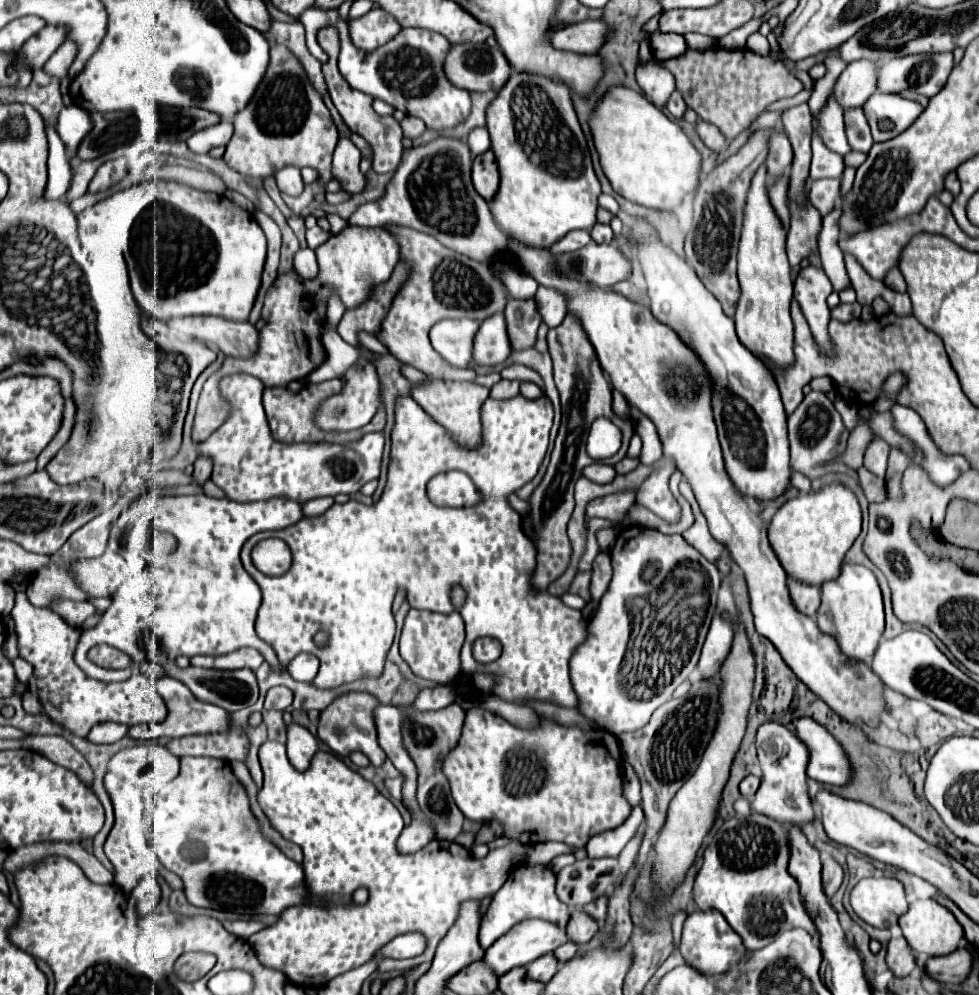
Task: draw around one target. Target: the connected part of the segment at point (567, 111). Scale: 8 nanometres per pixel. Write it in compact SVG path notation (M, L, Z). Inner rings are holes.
M515 72L487 108L487 130L501 174L501 188L493 198L491 212L507 236L529 246L549 248L571 230L589 230L597 224L595 214L599 208L597 198L601 194L601 184L595 176L587 140L577 120L571 92L565 84Z

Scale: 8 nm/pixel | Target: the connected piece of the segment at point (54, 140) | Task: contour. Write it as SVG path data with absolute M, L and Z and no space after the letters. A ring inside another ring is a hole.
M47 126L47 138L49 138L49 180L45 186L45 198L47 200L59 200L71 186L71 164L69 164L69 156L65 150L65 144L61 142L59 134L55 132L55 128Z

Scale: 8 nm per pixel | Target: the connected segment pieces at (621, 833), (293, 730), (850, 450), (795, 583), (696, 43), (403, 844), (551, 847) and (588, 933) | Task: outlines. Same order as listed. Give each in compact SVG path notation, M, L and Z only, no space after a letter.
M633 806L629 818L619 828L613 828L613 830L609 830L605 834L597 834L587 842L585 850L587 850L589 858L619 856L619 852L625 848L625 844L635 836L641 820L643 820L641 806Z
M289 724L286 741L287 756L295 770L303 772L309 768L311 758L317 752L317 738L303 726Z
M859 424L849 436L849 444L847 444L847 452L843 454L843 462L857 470L861 466L863 452L865 452L869 440L873 440L873 438L875 438L875 434L869 430L869 426Z
M789 578L789 580L787 580L787 586L789 586L789 592L791 592L791 598L793 598L795 606L799 606L799 610L801 610L803 614L815 618L815 612L817 612L817 608L819 608L821 590L819 590L817 586L799 582L797 578Z
M687 34L685 40L687 40L689 48L693 48L693 50L707 50L707 48L717 44L717 40L709 38L709 36L703 36L703 34Z
M413 818L409 826L404 827L397 840L400 853L415 853L426 846L434 838L433 827L430 823Z
M541 842L541 844L531 846L531 850L527 854L527 862L529 864L549 864L555 856L575 854L575 852L577 852L577 848L567 846L563 842Z
M573 912L571 920L567 924L567 936L575 944L589 942L597 934L597 930L599 930L597 922L591 916L583 914L583 912Z

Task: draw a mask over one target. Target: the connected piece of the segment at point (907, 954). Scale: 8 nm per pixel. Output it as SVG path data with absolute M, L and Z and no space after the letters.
M903 936L889 940L887 966L893 970L895 976L907 976L907 974L913 972L915 956L913 956L913 950Z

